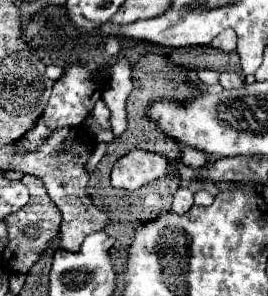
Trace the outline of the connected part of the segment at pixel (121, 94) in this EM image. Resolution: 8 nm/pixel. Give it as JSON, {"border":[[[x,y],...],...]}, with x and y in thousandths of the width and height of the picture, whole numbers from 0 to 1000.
{"border":[[[444,203],[422,223],[422,257],[407,291],[384,311],[384,345],[414,365],[414,446],[429,459],[451,459],[451,446],[474,439],[474,378],[466,378],[466,338],[496,304],[489,277],[489,230],[466,203]]]}

